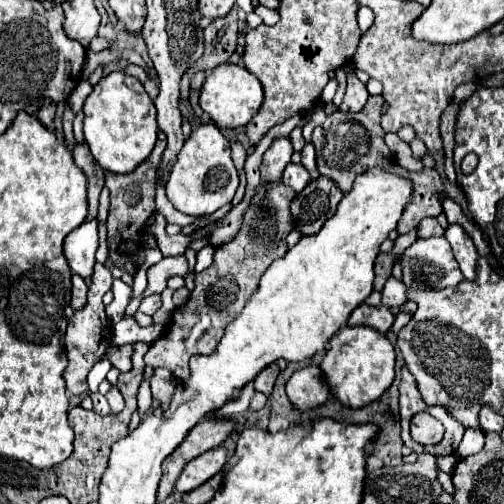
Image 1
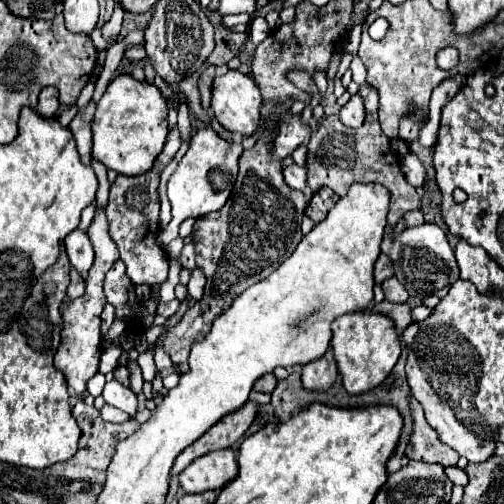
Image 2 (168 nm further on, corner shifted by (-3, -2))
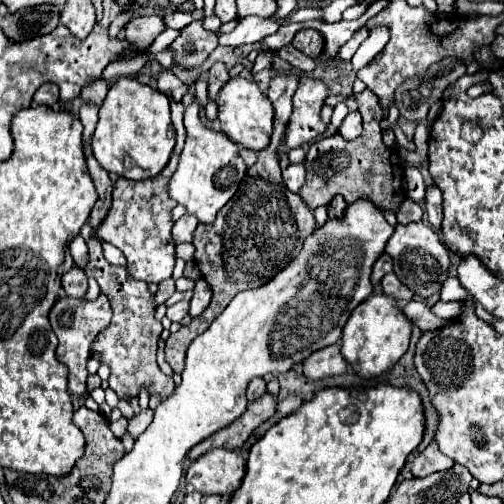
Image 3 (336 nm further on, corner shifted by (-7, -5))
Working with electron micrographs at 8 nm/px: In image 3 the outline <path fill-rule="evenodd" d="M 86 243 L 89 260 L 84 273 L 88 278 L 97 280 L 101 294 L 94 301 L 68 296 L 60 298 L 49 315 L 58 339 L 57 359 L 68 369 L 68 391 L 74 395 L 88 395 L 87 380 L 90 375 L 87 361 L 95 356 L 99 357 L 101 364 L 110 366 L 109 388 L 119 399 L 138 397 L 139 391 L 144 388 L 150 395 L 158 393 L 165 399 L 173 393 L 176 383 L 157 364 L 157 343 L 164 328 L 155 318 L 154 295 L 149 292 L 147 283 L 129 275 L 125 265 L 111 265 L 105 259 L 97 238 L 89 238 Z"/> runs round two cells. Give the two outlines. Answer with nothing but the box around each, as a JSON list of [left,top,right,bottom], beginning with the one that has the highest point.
[[84,238,176,400],[49,294,112,395]]

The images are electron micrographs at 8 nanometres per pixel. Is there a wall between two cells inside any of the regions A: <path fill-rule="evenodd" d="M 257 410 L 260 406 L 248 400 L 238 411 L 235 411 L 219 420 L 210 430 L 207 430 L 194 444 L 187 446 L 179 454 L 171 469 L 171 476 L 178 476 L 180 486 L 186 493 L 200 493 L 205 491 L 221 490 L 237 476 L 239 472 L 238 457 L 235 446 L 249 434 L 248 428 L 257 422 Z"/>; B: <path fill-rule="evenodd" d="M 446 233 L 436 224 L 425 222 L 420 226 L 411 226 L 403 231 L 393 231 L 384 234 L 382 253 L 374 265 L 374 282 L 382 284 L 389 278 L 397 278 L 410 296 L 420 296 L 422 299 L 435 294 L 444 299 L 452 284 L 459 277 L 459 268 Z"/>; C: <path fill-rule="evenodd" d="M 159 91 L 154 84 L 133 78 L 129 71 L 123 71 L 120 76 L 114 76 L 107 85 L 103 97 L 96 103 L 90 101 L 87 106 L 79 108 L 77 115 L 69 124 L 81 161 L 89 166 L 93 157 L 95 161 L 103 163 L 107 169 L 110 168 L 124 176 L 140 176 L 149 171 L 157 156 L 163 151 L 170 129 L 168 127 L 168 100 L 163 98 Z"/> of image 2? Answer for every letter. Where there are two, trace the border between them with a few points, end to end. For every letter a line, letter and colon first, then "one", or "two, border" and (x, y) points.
A: two, border (234, 448), (226, 447), (203, 453), (177, 475)
B: two, border (382, 253), (391, 262), (394, 276)
C: two, border (96, 103), (91, 123), (92, 156)

